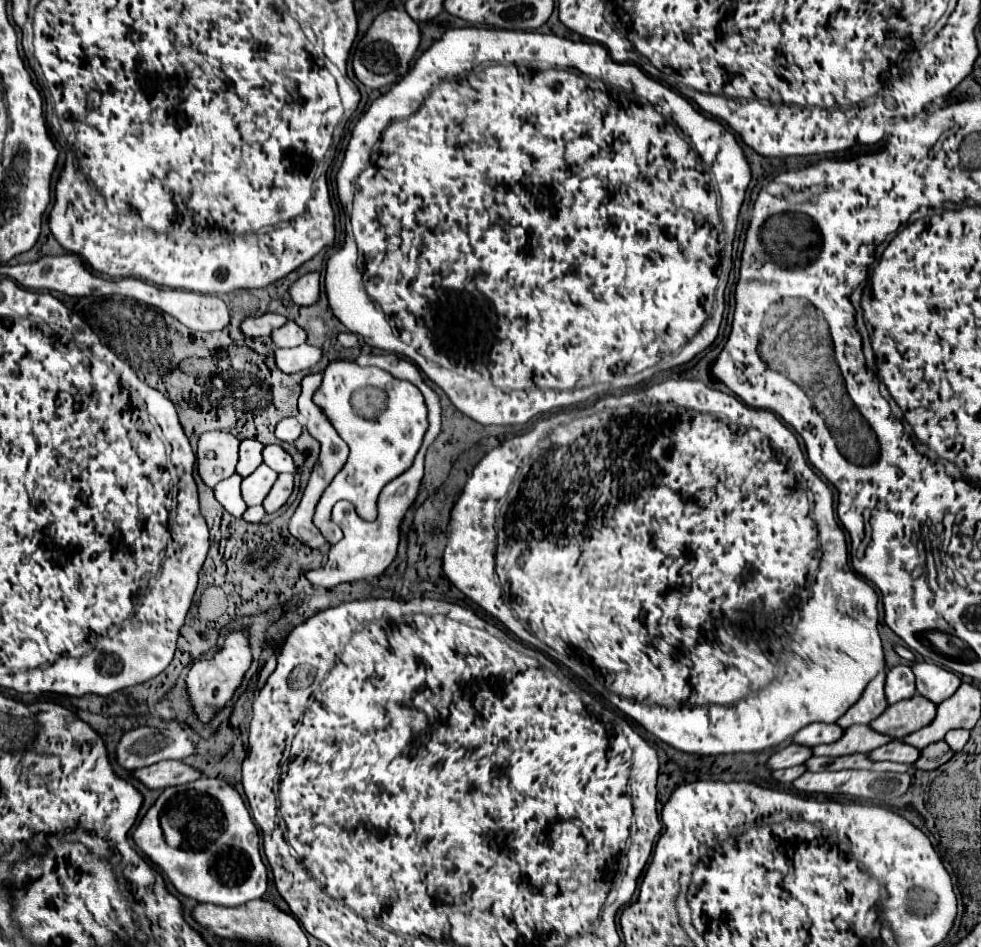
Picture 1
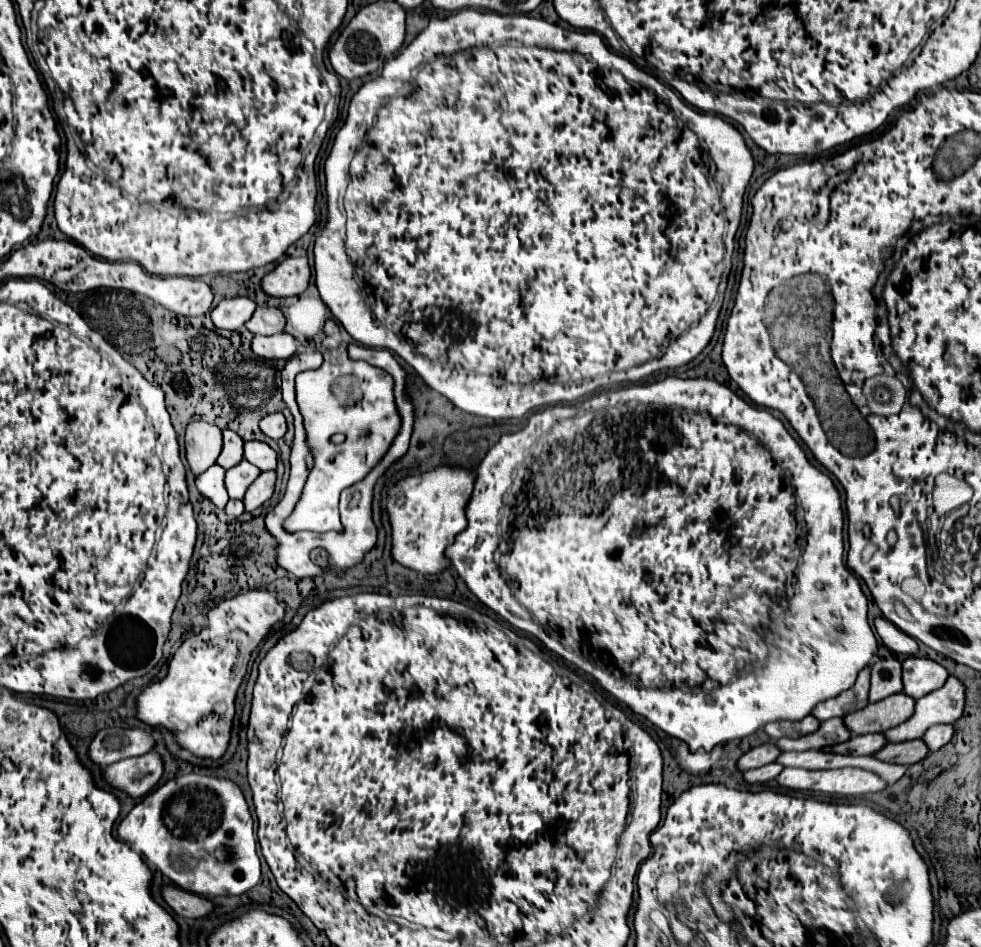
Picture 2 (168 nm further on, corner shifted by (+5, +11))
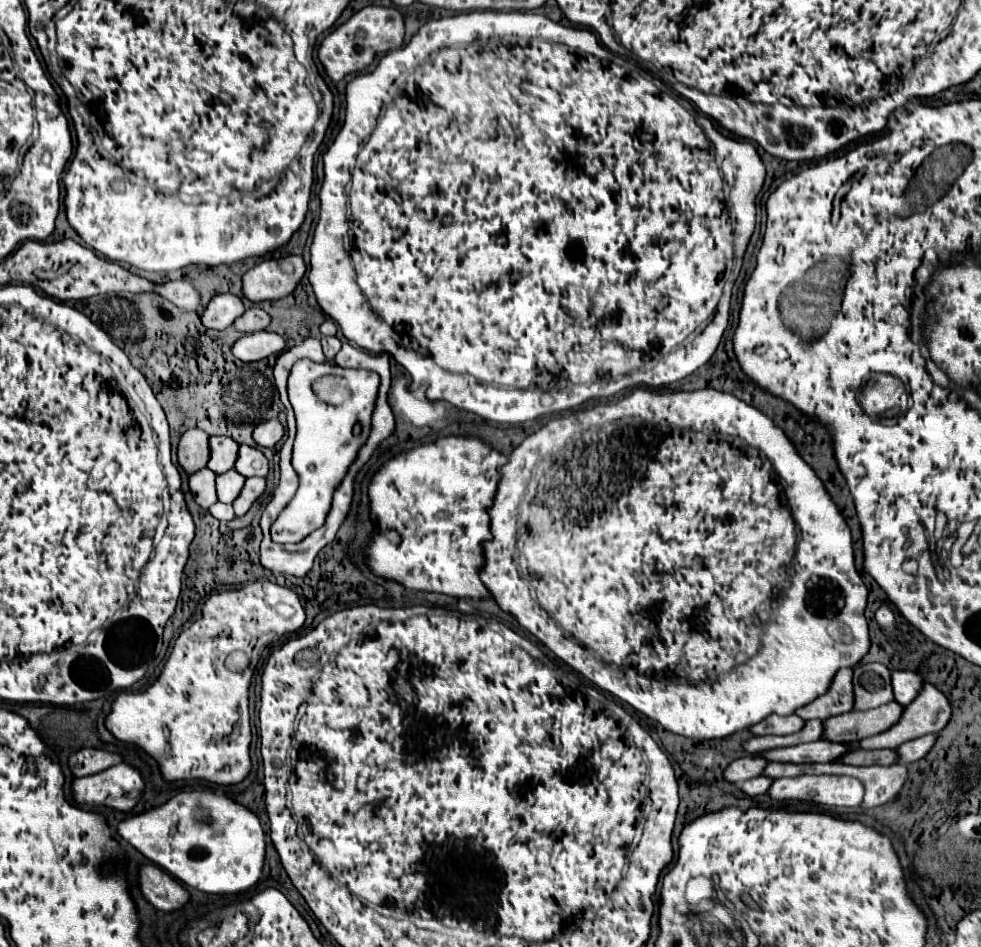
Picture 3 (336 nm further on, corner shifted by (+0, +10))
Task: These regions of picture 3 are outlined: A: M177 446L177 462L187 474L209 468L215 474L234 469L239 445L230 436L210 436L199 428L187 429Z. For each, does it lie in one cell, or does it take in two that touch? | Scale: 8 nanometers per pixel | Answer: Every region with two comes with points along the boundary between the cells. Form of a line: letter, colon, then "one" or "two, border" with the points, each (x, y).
A: two, border (210, 436), (208, 438), (209, 457), (206, 462), (207, 466)

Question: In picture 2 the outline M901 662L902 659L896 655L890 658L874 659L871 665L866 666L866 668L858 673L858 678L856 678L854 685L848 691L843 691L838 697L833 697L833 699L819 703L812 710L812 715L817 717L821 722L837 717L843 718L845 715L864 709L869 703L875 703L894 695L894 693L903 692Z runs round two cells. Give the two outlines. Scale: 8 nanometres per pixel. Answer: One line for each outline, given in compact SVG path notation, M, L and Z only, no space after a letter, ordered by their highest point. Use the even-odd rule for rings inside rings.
M893 655L890 658L876 658L871 663L869 703L875 703L903 692L902 659Z
M870 665L862 669L848 691L843 691L838 697L819 703L812 710L812 715L822 722L837 717L843 718L845 715L864 709L869 704L870 670Z

